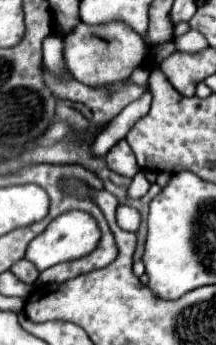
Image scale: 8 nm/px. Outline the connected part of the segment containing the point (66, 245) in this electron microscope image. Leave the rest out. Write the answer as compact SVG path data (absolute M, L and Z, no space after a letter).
M66 212L60 218L52 220L48 224L48 228L28 244L26 258L42 272L54 264L68 262L68 260L82 258L82 256L90 254L96 248L98 240L100 240L100 230L92 216L88 216L86 212Z

